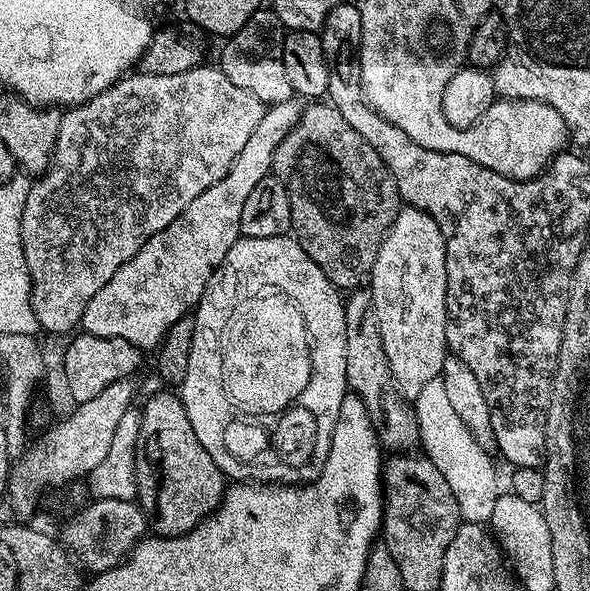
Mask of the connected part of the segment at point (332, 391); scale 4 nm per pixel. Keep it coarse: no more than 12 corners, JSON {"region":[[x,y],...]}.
{"region":[[293,236],[239,237],[184,412],[230,480],[315,482],[346,304]]}

